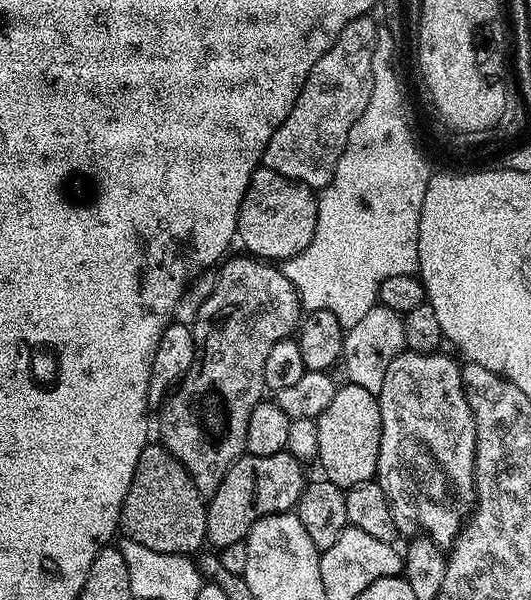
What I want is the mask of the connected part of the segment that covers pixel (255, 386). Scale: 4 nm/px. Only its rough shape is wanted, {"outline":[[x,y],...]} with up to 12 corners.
{"outline":[[230,257],[191,327],[160,445],[202,496],[246,453],[271,344],[303,317],[268,261]]}

